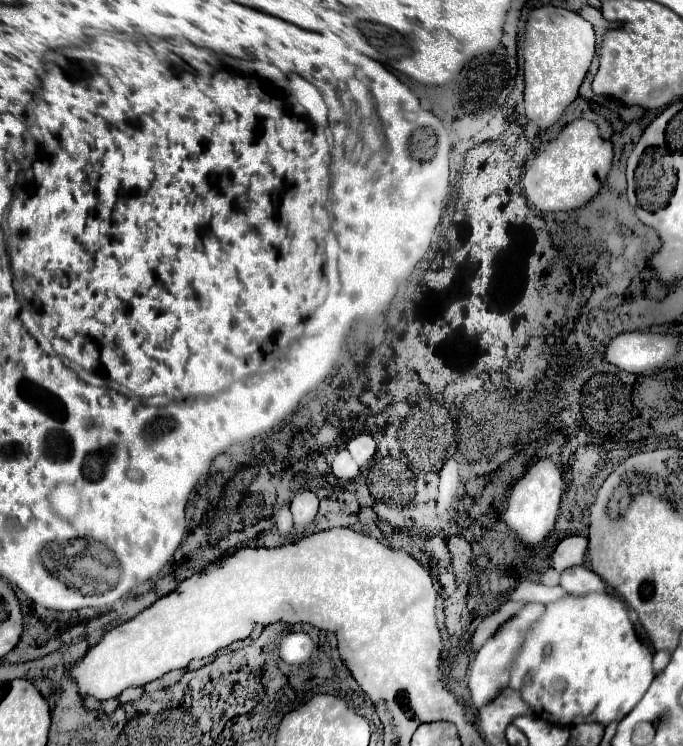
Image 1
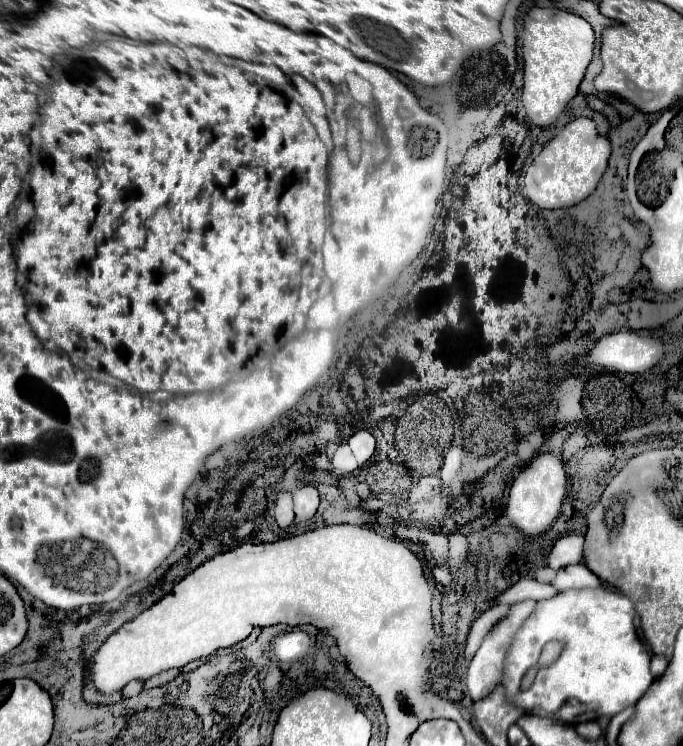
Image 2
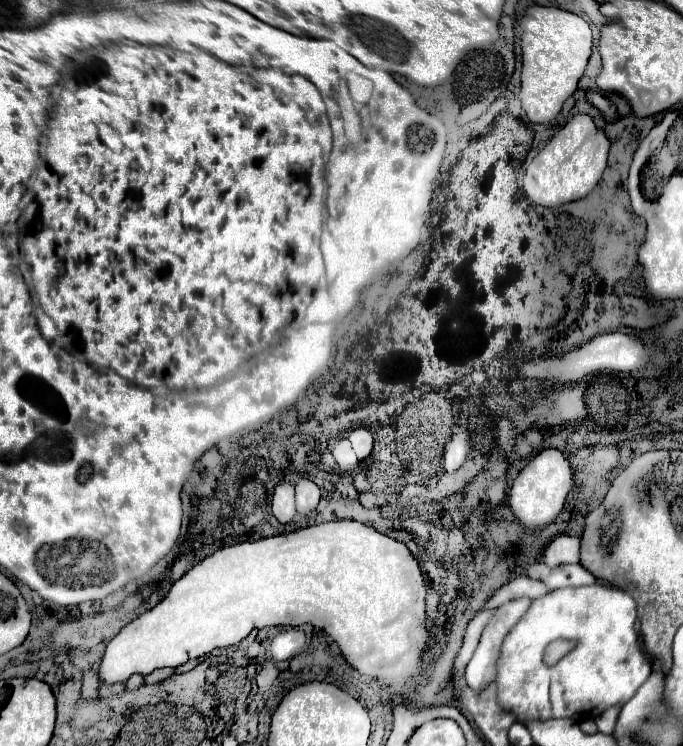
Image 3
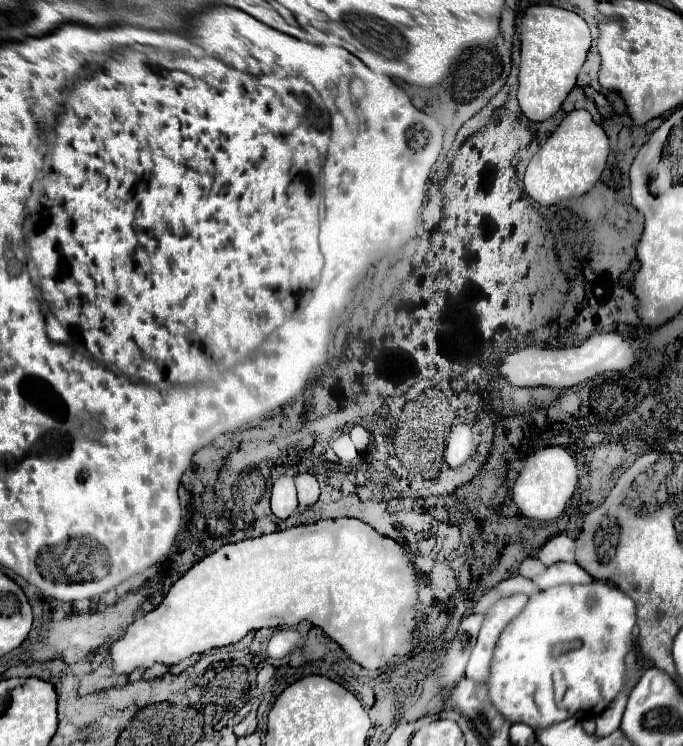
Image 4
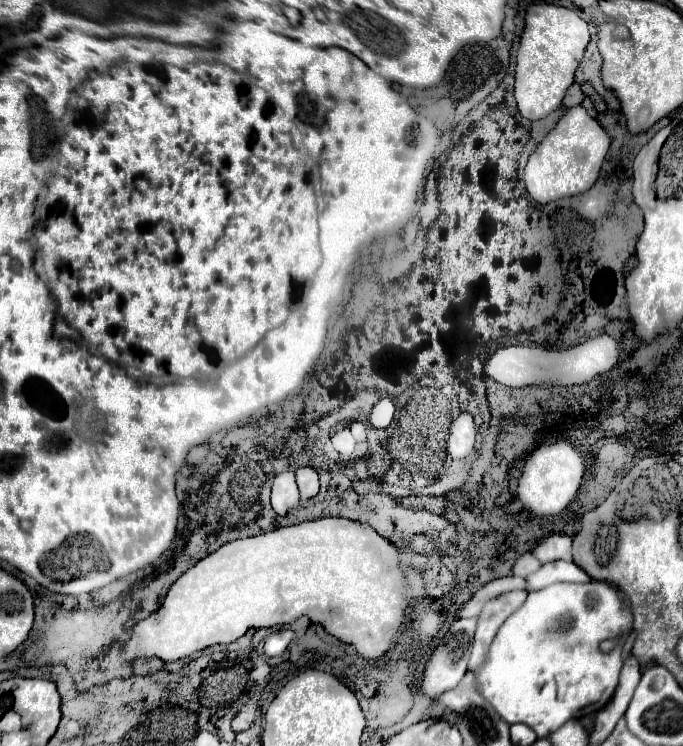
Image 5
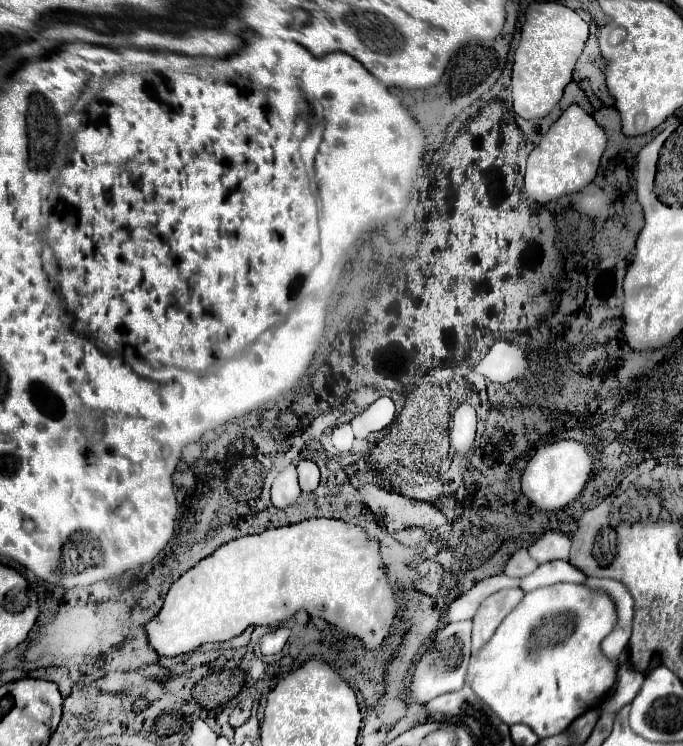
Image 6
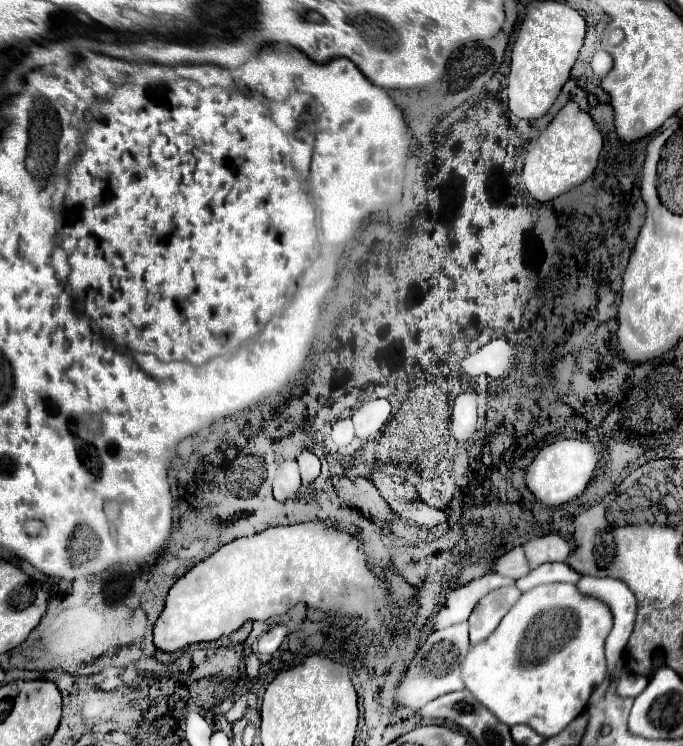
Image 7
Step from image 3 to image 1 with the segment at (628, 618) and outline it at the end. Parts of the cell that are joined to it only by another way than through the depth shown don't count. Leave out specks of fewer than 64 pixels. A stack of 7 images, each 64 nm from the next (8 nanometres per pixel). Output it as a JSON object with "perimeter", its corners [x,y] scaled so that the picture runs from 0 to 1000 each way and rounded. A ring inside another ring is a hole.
{"perimeter":[[[884,794],[855,799],[832,796],[814,807],[799,810],[796,815],[799,818],[791,826],[791,834],[785,834],[785,839],[767,850],[767,866],[753,882],[744,920],[761,928],[785,960],[811,971],[835,973],[855,965],[870,965],[887,973],[896,965],[911,965],[925,952],[925,946],[937,941],[958,909],[955,874],[940,861],[934,861],[928,839],[919,828],[919,810],[905,804],[902,796]],[[799,863],[808,866],[808,877],[802,882],[794,877]],[[773,903],[779,903],[779,909],[773,917],[767,917]]]}

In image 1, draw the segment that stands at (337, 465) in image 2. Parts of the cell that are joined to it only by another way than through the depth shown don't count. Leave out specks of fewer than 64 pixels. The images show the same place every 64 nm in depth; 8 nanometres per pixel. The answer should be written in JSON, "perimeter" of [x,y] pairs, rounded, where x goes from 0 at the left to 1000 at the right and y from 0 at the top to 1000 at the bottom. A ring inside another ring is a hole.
{"perimeter":[[[498,603],[489,617],[486,617],[486,633],[492,635],[492,641],[498,643],[518,643],[527,630],[524,630],[524,622],[518,619],[518,614],[510,609],[510,603]]]}

